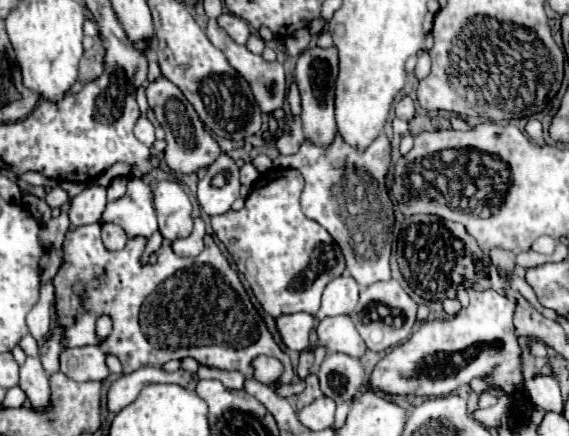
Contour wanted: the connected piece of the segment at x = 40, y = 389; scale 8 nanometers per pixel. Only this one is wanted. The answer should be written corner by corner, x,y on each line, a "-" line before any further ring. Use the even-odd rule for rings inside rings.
30,358
20,366
20,388
38,412
50,410
50,382
38,358

